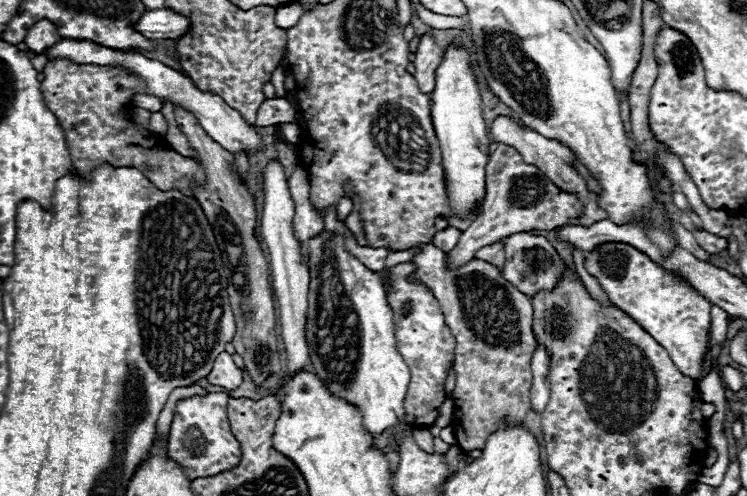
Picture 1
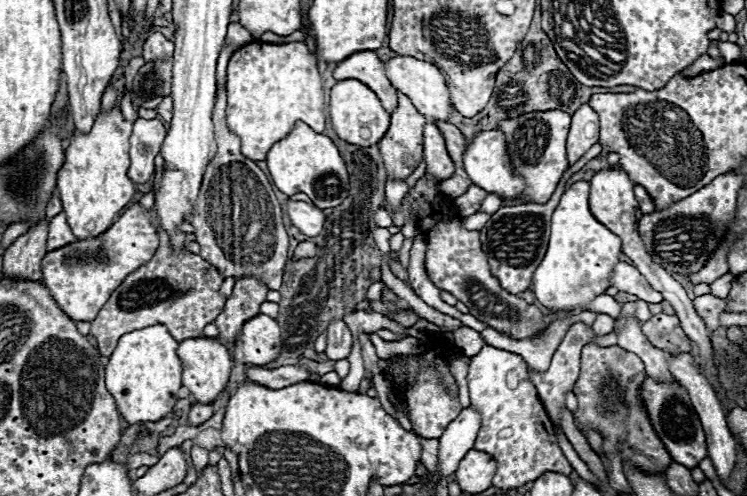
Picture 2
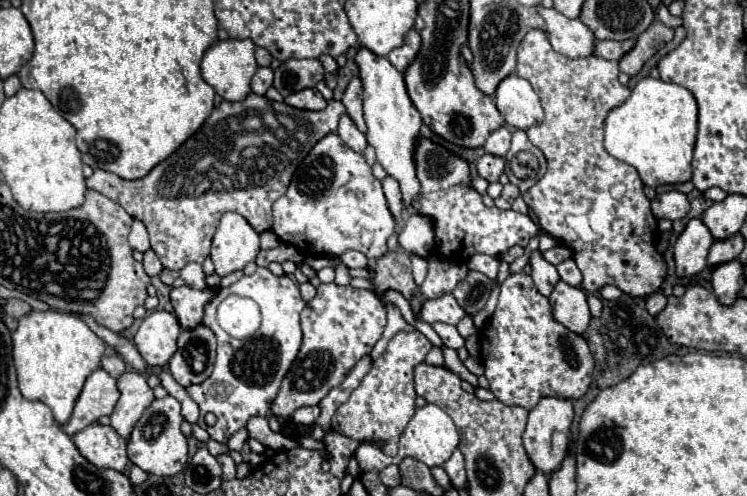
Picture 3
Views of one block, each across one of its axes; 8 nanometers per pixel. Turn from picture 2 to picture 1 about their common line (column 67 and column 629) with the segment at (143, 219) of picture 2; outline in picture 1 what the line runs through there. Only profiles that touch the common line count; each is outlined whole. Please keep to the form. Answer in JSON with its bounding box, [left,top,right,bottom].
[586,242,712,376]

